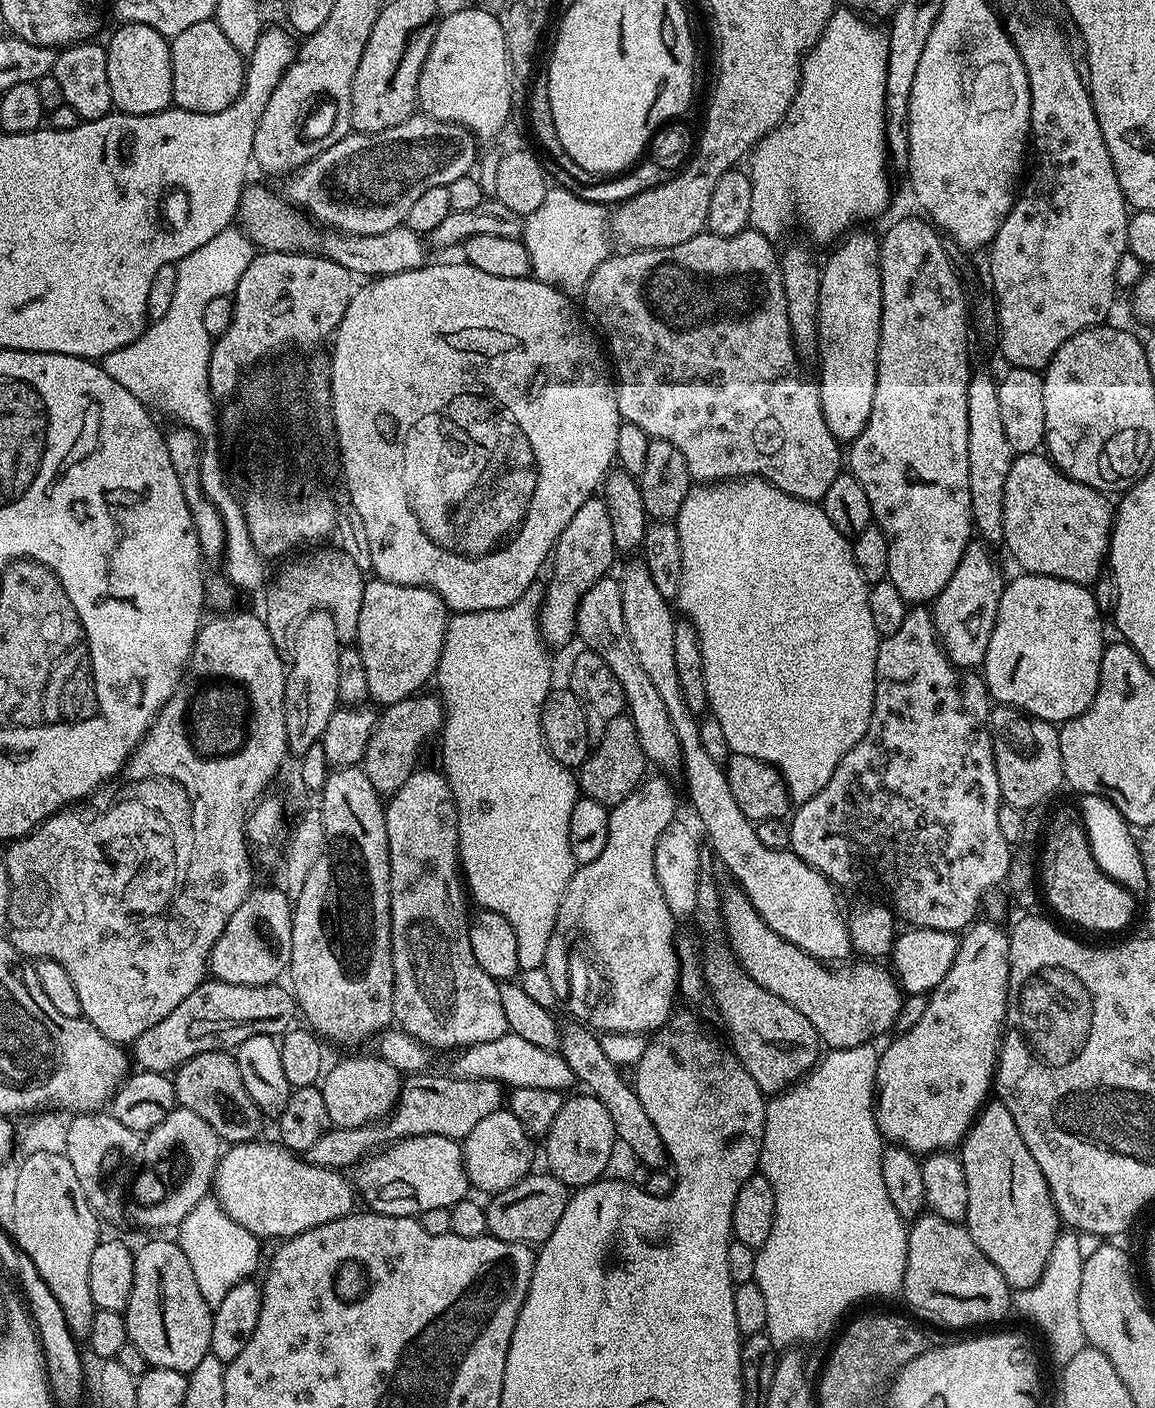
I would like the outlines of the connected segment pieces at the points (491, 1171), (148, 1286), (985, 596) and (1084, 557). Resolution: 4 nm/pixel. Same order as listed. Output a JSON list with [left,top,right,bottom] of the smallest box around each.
[[462,1106,533,1194],[124,1240,213,1374],[930,543,1006,670],[1003,452,1114,586]]

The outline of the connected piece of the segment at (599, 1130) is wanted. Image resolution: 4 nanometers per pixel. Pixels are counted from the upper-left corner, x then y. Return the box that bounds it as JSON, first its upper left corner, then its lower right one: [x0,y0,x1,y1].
[543,1095,618,1189]

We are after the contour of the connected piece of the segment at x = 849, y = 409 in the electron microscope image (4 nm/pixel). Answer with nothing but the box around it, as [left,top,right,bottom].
[818,232,882,442]

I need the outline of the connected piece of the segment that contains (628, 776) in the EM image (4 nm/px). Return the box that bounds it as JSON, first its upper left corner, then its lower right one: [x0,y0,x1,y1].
[578,714,646,806]

